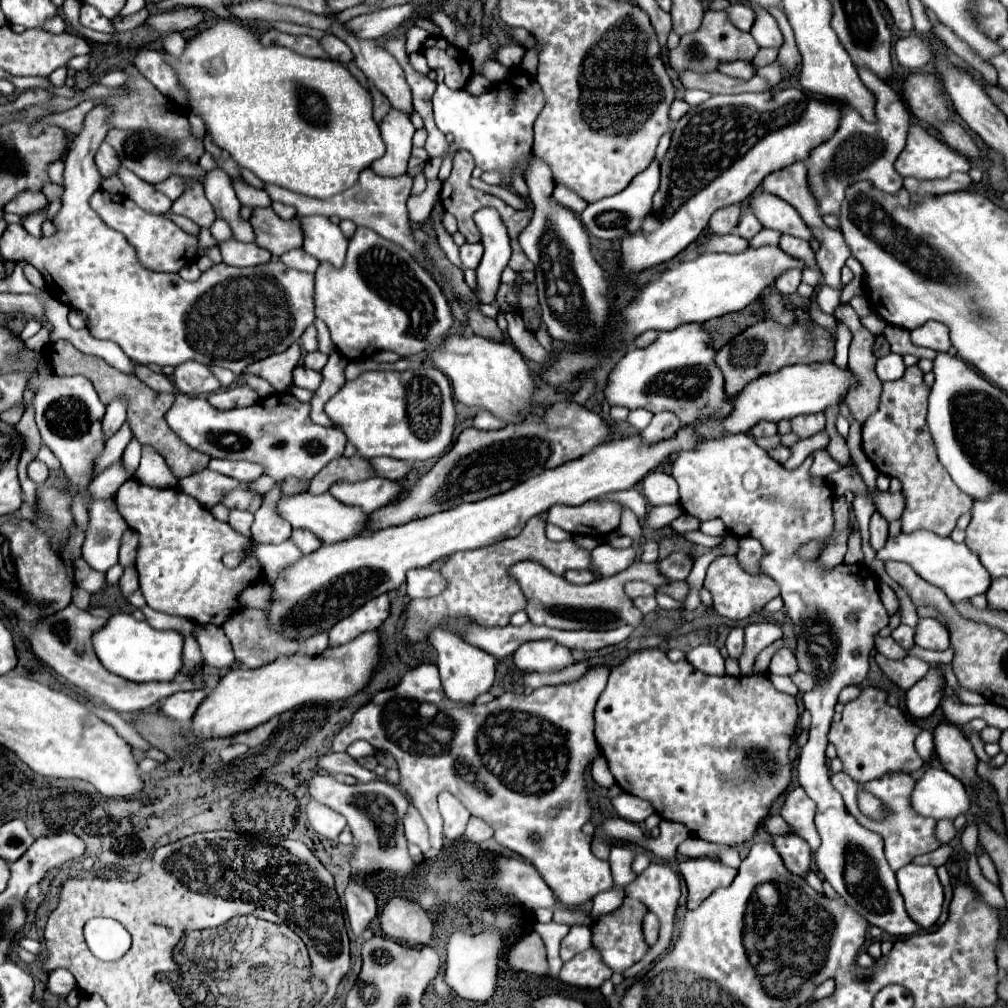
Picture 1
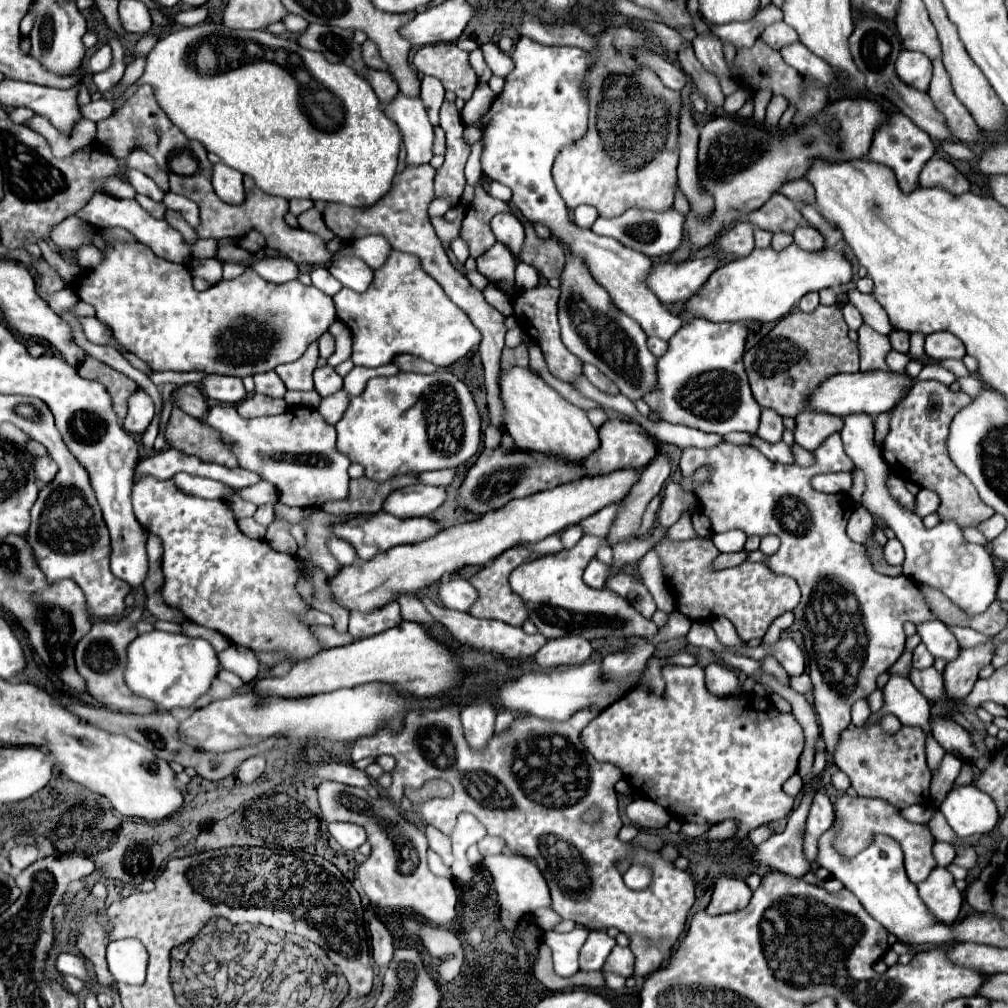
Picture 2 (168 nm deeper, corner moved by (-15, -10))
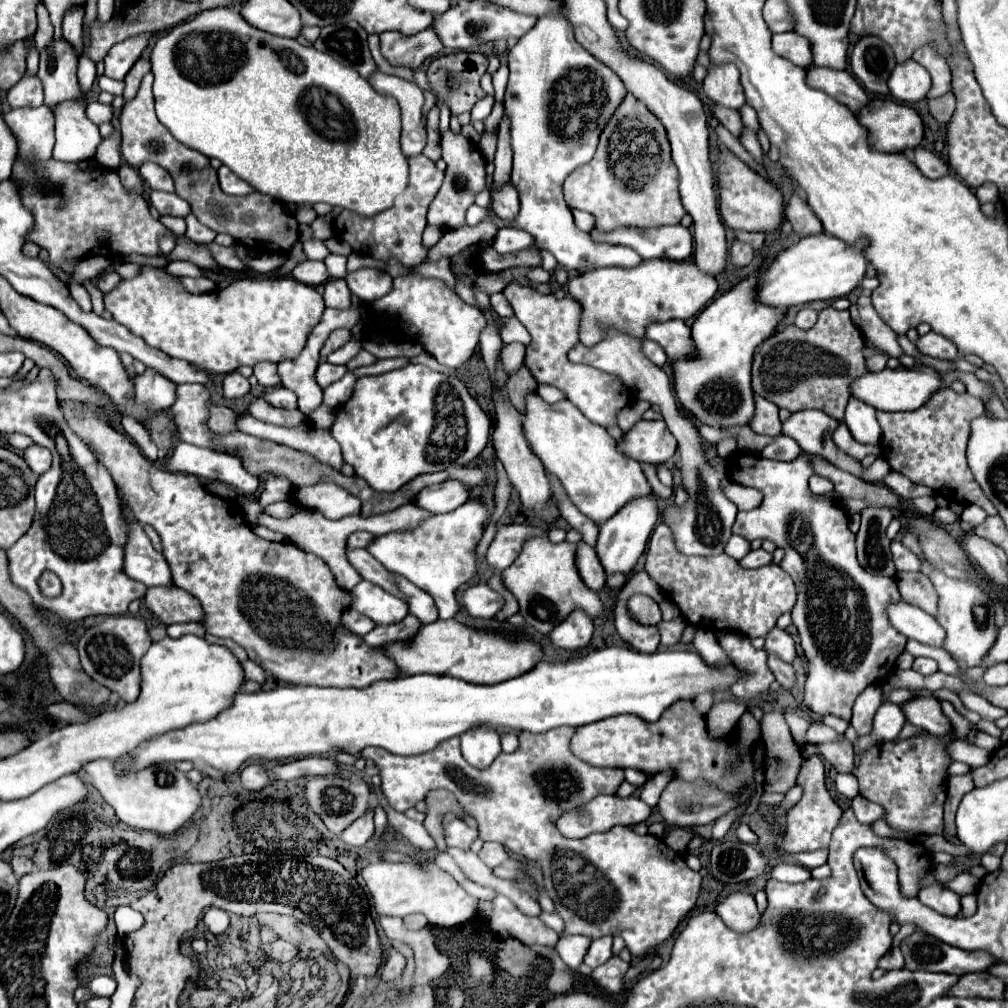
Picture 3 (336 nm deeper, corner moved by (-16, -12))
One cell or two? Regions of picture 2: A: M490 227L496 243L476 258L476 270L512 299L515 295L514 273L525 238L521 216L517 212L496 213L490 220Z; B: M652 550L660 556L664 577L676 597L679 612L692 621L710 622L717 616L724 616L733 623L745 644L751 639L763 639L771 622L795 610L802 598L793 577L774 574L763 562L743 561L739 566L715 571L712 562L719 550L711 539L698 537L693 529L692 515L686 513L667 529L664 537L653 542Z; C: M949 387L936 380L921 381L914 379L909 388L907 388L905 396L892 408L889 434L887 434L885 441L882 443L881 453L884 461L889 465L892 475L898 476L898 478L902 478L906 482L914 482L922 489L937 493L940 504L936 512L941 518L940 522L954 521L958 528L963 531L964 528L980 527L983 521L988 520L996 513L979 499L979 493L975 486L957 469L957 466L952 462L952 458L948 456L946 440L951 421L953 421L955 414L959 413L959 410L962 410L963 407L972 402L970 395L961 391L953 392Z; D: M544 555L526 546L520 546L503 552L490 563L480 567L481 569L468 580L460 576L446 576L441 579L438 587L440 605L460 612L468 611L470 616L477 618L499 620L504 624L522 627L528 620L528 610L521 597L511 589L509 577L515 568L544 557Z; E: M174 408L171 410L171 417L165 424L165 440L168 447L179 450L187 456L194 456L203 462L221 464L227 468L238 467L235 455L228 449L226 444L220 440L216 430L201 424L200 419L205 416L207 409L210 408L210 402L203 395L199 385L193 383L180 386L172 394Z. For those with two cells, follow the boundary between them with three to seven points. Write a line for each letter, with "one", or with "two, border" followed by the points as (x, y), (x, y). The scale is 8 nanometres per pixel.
A: two, border (496, 242), (499, 241), (517, 261)
B: two, border (664, 536), (669, 540), (677, 541), (697, 537)
C: one
D: two, border (468, 580), (477, 593), (476, 599), (468, 610)
E: two, border (174, 407), (179, 407), (187, 414), (199, 419)

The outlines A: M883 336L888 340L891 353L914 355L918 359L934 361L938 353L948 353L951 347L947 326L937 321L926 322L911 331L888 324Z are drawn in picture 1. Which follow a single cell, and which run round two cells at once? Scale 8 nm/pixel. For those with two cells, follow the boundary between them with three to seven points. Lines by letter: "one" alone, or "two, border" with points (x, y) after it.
A: two, border (910, 331), (910, 340), (915, 345), (930, 347), (938, 352)

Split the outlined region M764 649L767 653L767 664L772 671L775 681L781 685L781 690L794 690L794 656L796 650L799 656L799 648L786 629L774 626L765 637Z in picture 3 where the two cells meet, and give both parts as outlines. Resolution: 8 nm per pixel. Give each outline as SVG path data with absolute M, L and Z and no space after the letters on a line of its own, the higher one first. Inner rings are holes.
M777 625L772 630L769 630L765 642L764 649L766 653L777 654L784 662L794 664L796 650L799 656L799 648L795 644L795 640L786 629L782 629Z
M767 653L767 664L772 671L775 681L781 685L781 690L794 690L794 680L796 680L796 672L794 672L794 664L784 662L777 654Z

